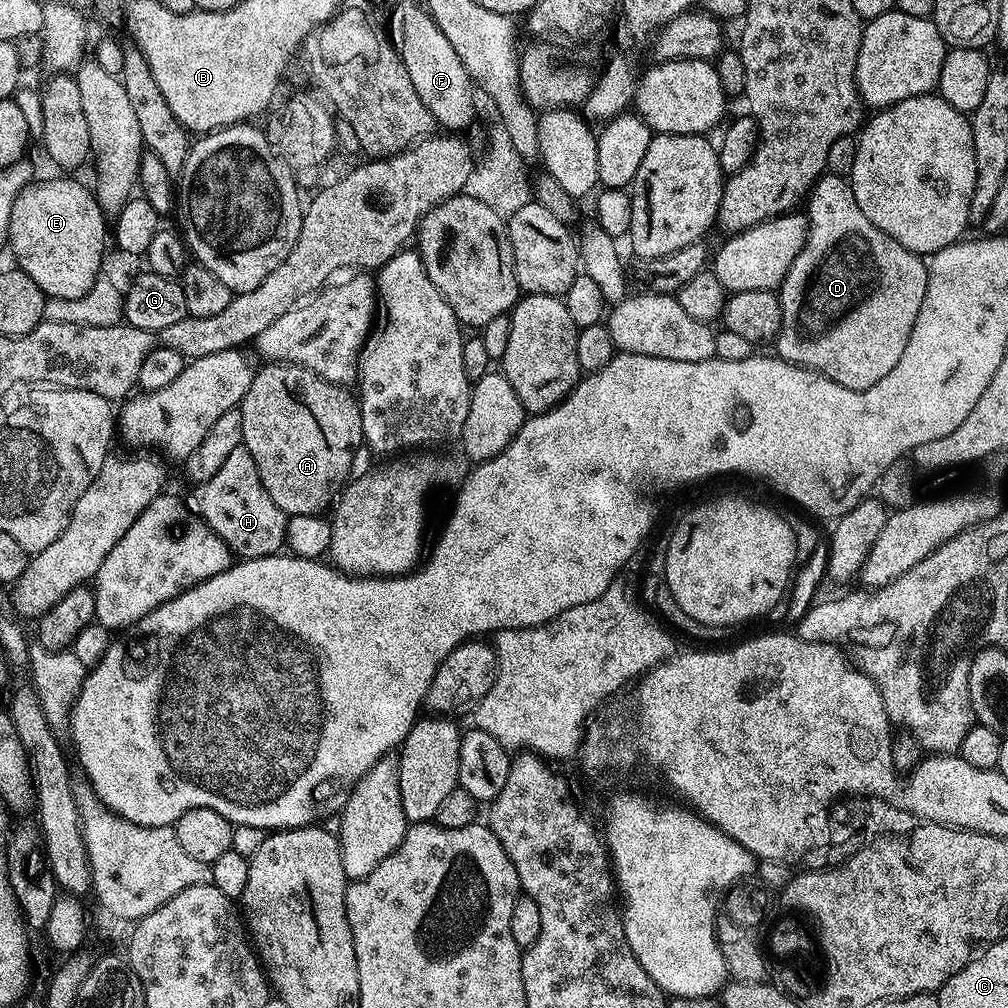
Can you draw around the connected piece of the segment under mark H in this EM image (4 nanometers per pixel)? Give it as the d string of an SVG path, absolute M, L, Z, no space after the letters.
M242 446L232 451L210 482L197 484L191 491L186 496L189 510L204 520L214 534L221 536L225 546L231 548L237 557L257 560L263 556L277 555L285 547L290 518L262 486L258 466L254 466L250 450Z

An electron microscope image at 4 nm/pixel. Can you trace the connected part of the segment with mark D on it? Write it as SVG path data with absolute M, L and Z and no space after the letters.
M821 176L807 197L807 204L808 237L778 289L782 326L774 348L780 359L812 368L850 390L861 392L874 386L874 382L882 382L894 370L898 358L902 358L918 310L922 310L922 298L926 298L928 264L878 230L862 214L862 206L858 206L858 198L854 198L851 183L845 177Z

